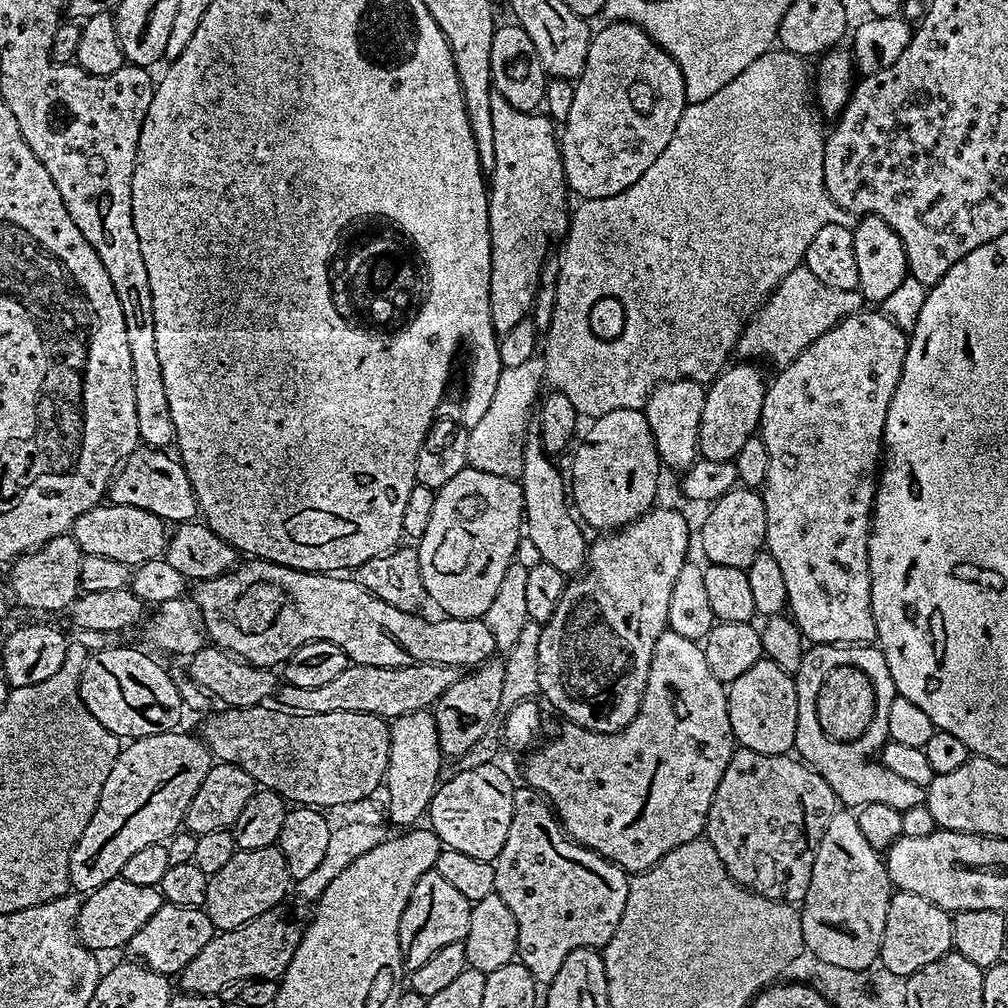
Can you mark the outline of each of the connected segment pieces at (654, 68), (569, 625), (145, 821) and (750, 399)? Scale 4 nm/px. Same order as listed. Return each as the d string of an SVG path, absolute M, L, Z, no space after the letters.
M608 22L603 26L605 28L601 32L597 31L592 37L586 54L586 66L582 70L580 77L574 82L576 86L574 90L574 106L570 106L570 116L563 121L562 131L558 136L565 181L575 195L577 192L577 197L585 200L610 198L614 194L626 190L634 182L638 182L638 178L642 178L642 174L646 174L646 170L650 170L650 166L656 161L658 154L662 154L662 150L666 150L666 142L670 142L670 138L674 138L674 129L678 126L678 118L682 118L688 104L682 70L678 70L678 62L674 62L674 58L670 58L670 54L666 54L666 50L662 50L662 46L654 43L637 24Z
M653 506L644 512L631 524L625 524L623 528L605 531L595 541L591 541L586 557L587 567L579 574L573 575L567 581L554 608L553 616L545 623L541 630L541 638L538 639L538 686L539 695L545 696L558 711L565 717L567 723L576 724L579 728L585 728L591 732L620 732L630 724L638 714L640 703L646 690L648 671L654 658L654 646L658 638L668 628L668 611L670 610L670 594L674 590L674 582L678 578L678 570L689 559L688 556L688 520L676 508L660 508Z
M184 730L141 736L125 743L110 774L106 777L106 786L102 786L98 806L86 830L82 830L82 838L78 838L70 854L69 885L80 894L98 890L98 886L106 886L106 882L119 877L122 866L126 866L126 862L137 850L171 840L177 832L181 831L191 799L202 786L203 779L213 765L214 757L208 745L199 735L187 736Z
M733 363L707 385L702 406L702 422L698 426L699 455L710 462L735 461L746 438L757 435L764 401L766 376L755 368L755 363Z

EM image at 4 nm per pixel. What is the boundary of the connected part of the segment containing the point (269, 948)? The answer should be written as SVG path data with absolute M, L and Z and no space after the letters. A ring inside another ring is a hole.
M273 910L229 932L217 931L179 973L179 987L190 994L219 997L230 982L239 980L274 980L283 977L294 950L298 950L302 924L284 910Z

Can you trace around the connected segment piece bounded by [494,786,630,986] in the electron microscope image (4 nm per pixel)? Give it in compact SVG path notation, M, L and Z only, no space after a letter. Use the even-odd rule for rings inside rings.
M516 788L506 846L494 863L495 892L518 922L516 955L537 985L552 983L566 962L566 954L579 948L600 950L614 938L622 910L626 910L629 873L571 839L560 827L548 799L535 788Z

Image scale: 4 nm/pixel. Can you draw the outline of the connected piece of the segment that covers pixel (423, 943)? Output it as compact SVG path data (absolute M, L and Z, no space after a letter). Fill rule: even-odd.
M435 870L418 878L418 886L414 886L414 894L410 894L410 902L400 923L400 953L409 973L418 970L418 966L422 966L422 962L427 962L433 954L438 954L442 946L450 946L450 942L464 941L466 930L470 930L472 905L473 901L466 899Z

